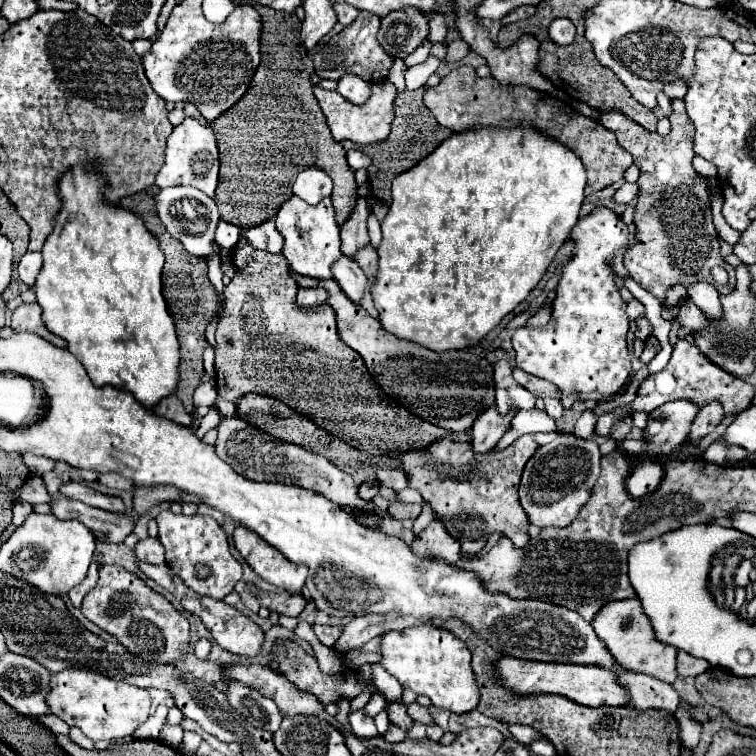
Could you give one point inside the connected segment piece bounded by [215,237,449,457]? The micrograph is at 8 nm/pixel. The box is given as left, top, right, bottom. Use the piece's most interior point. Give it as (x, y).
(276, 348)

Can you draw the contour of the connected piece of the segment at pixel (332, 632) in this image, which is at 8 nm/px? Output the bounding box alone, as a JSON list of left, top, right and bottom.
[313,623,343,647]

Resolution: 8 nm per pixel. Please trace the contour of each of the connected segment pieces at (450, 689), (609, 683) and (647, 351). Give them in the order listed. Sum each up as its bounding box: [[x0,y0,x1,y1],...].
[[379,623,479,715],[497,657,629,707],[641,337,661,363]]

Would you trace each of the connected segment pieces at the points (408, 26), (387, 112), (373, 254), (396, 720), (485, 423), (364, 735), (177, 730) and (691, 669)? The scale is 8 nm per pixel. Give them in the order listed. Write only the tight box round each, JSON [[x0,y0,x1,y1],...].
[[377,7,427,59],[315,81,395,143],[353,245,377,283],[387,699,413,731],[471,405,515,453],[349,711,377,739],[157,725,183,749],[677,651,709,677]]

